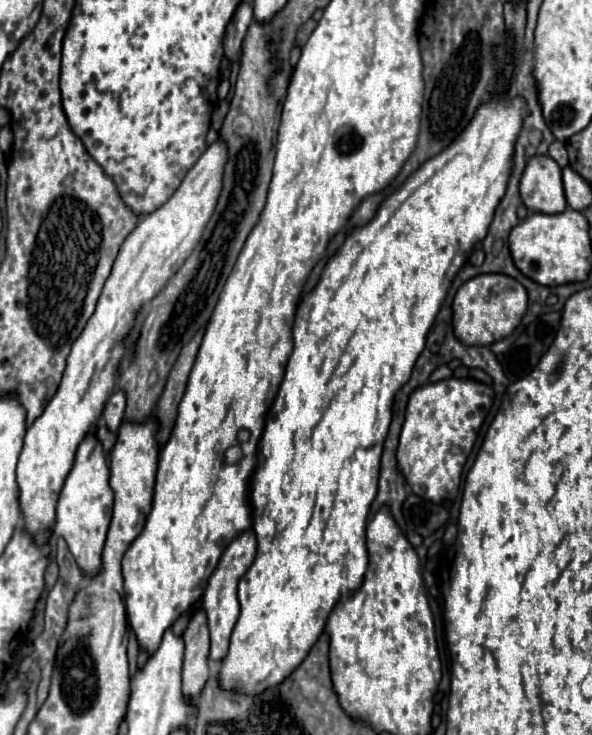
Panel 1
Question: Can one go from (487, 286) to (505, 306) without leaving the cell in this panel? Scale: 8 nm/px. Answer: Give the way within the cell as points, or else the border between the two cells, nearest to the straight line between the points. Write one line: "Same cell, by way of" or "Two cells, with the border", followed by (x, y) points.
Same cell, by way of (502, 280)

